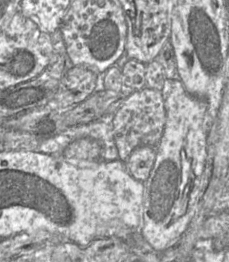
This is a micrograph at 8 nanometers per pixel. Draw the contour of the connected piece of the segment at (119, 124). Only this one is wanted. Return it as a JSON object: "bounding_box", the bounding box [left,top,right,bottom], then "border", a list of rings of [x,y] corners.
{"bounding_box":[111,87,166,163],"border":[[[144,87],[130,94],[111,116],[119,159],[125,163],[131,152],[139,146],[156,148],[166,122],[165,96],[156,89]]]}

